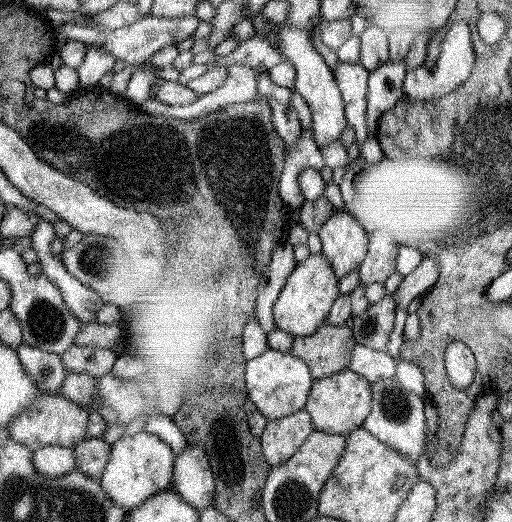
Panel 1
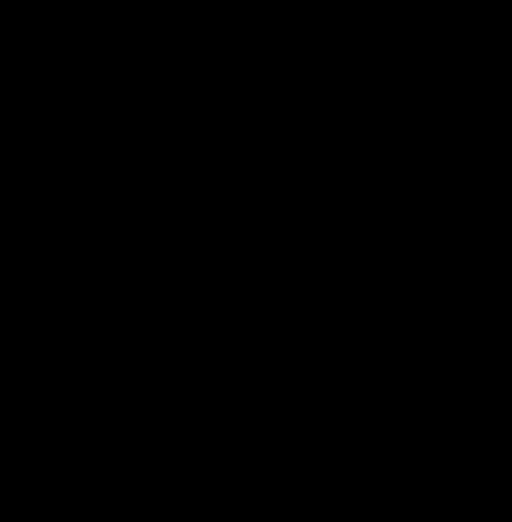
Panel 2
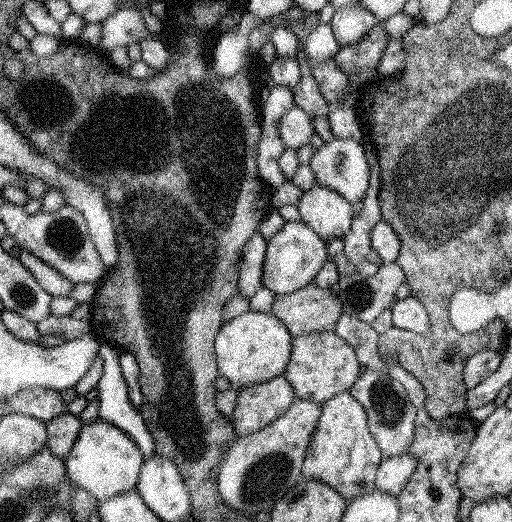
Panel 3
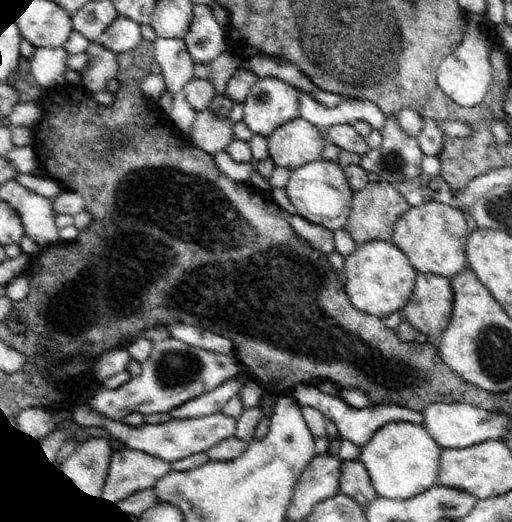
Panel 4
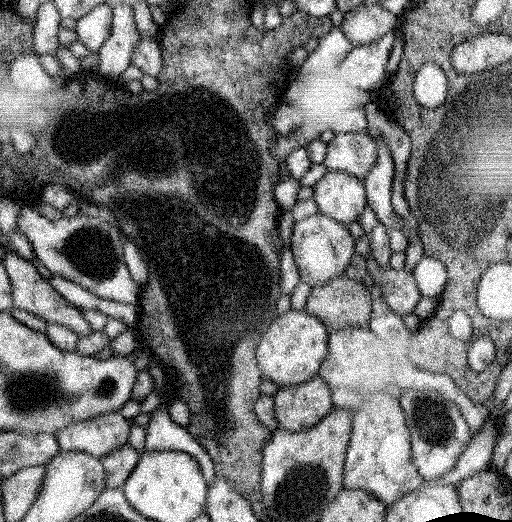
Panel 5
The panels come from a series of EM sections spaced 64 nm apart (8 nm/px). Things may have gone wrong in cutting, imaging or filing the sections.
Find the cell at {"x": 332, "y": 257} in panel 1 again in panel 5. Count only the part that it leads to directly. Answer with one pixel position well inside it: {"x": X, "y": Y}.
{"x": 342, "y": 197}

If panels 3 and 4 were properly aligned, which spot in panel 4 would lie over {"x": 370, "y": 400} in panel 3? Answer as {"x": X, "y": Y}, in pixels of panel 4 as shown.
{"x": 493, "y": 221}

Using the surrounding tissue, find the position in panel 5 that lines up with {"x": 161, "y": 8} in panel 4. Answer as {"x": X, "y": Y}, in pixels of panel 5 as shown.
{"x": 364, "y": 13}

